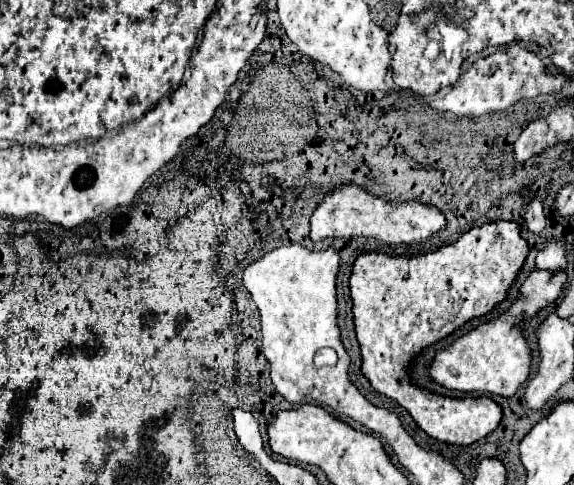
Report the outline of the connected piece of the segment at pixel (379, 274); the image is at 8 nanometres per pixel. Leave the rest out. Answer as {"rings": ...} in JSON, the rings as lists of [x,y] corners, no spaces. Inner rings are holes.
{"rings":[[[496,220],[496,222],[490,222],[490,224],[484,224],[484,226],[476,226],[476,228],[470,228],[468,232],[464,232],[458,240],[454,240],[452,244],[446,244],[434,252],[426,252],[426,254],[412,254],[412,256],[390,256],[390,254],[382,254],[382,252],[360,252],[358,258],[354,260],[354,266],[352,266],[352,276],[350,276],[350,298],[352,298],[352,312],[354,312],[354,330],[356,330],[356,338],[358,338],[358,344],[360,344],[360,352],[362,352],[362,374],[368,378],[368,382],[372,384],[372,388],[392,400],[396,400],[402,408],[408,410],[408,414],[414,418],[414,422],[434,440],[440,440],[440,442],[446,442],[446,444],[456,444],[456,446],[468,446],[480,438],[484,438],[486,434],[490,434],[502,420],[502,408],[490,400],[490,398],[446,398],[446,396],[438,396],[438,394],[432,394],[424,388],[418,388],[414,386],[410,380],[408,380],[408,362],[412,356],[416,356],[424,346],[430,346],[446,336],[450,336],[456,328],[460,328],[462,324],[466,324],[470,318],[476,318],[476,316],[482,316],[486,312],[490,312],[498,302],[502,302],[506,298],[506,292],[508,288],[512,286],[514,278],[518,276],[524,260],[528,256],[528,244],[526,240],[520,236],[520,226],[516,222],[506,222],[506,220]]]}

